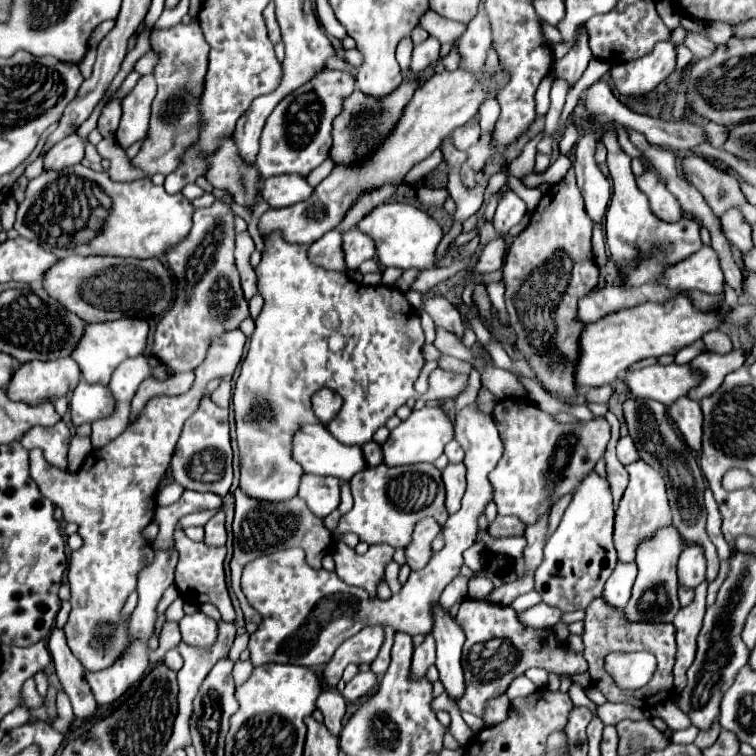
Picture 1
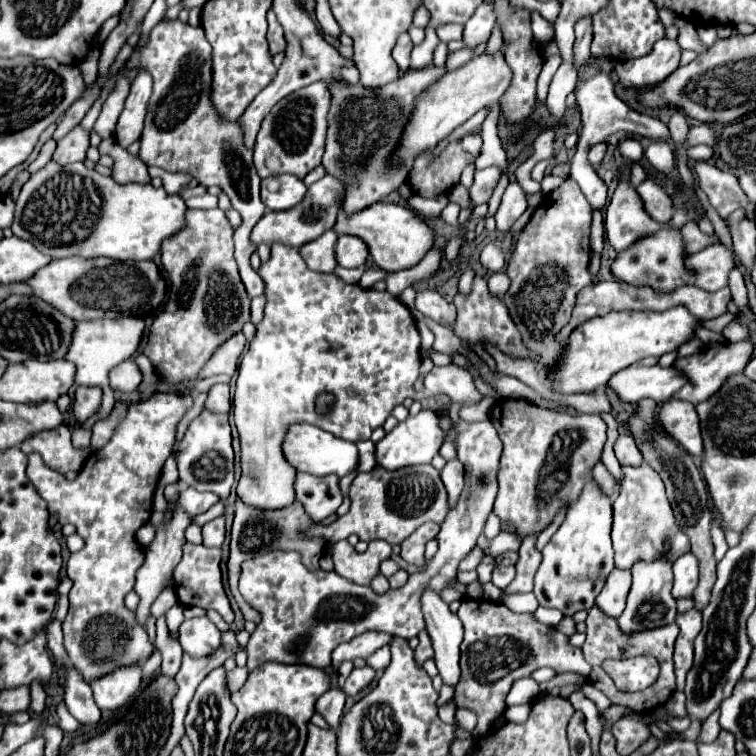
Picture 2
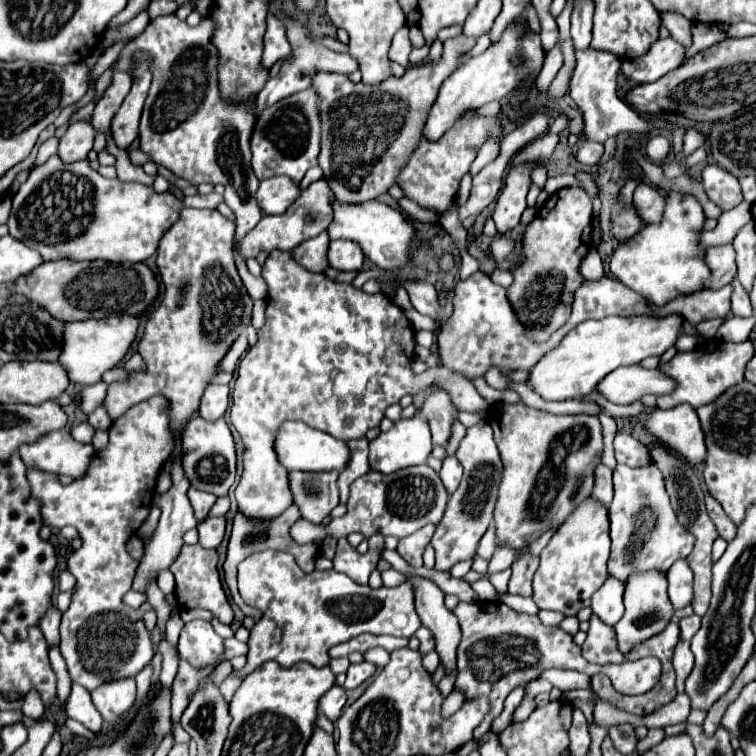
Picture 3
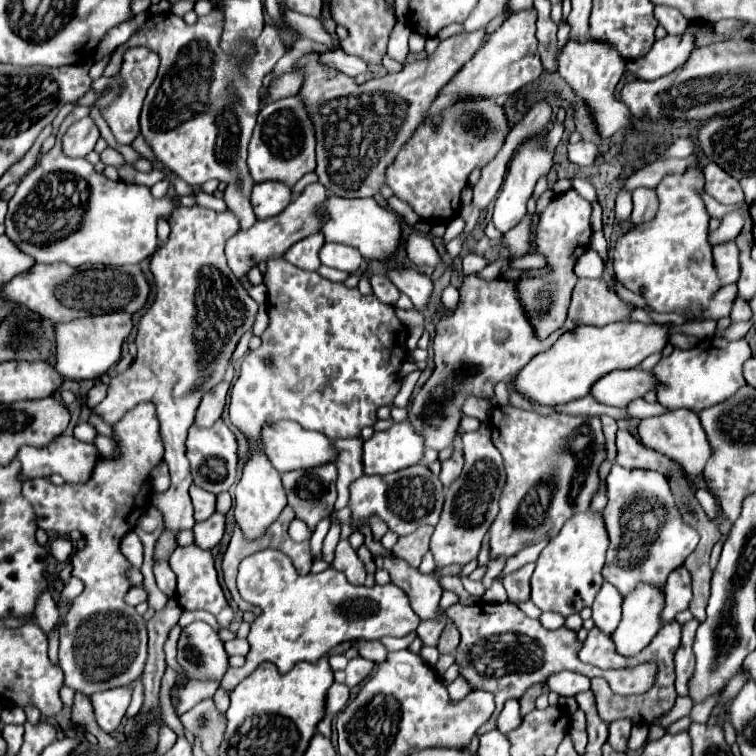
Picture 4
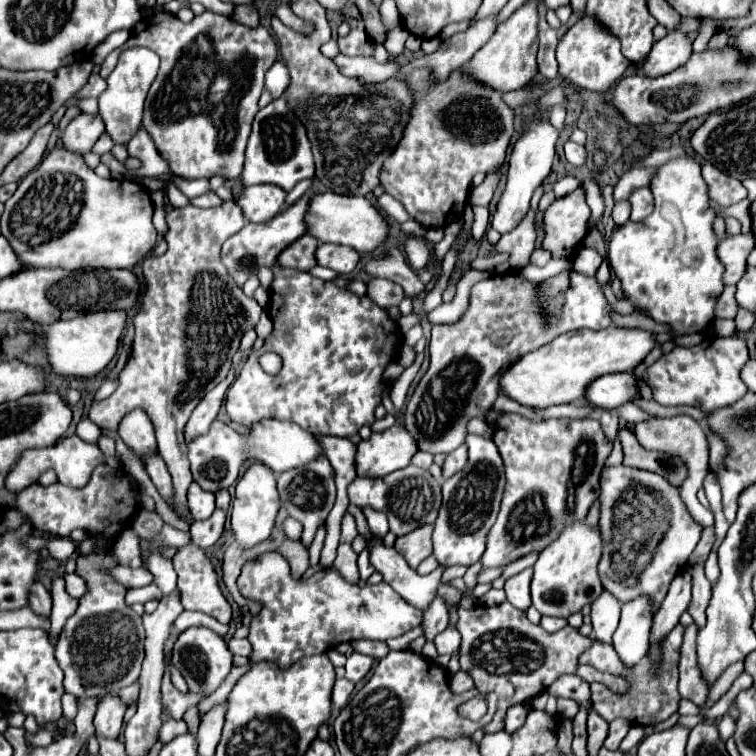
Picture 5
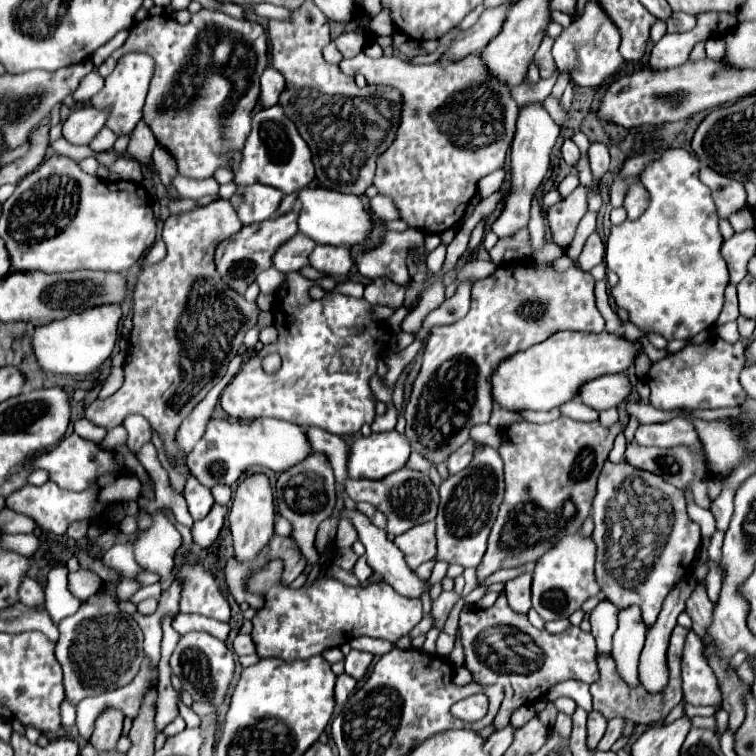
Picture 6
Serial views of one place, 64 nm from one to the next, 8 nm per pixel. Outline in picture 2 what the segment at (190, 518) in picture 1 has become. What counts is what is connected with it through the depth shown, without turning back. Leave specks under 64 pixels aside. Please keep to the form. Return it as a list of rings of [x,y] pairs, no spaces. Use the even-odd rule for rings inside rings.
[[[220,500],[220,502],[214,504],[208,512],[204,512],[204,514],[200,514],[200,516],[194,516],[194,522],[196,522],[196,524],[204,524],[204,522],[208,522],[208,520],[212,520],[212,518],[222,516],[224,510],[226,510],[226,506],[224,506],[224,502]]]

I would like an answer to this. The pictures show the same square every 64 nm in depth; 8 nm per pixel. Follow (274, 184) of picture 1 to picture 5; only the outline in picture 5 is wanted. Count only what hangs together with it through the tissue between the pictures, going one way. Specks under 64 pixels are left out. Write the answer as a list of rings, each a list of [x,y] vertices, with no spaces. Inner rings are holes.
[[[258,184],[246,186],[236,198],[236,204],[242,208],[248,222],[268,222],[282,210],[284,198],[286,192],[282,188],[274,184]]]

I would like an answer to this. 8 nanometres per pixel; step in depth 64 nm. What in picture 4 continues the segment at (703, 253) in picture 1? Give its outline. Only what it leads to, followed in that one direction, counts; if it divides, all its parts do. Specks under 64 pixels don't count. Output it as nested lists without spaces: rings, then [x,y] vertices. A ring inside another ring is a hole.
[[[724,242],[724,244],[716,244],[714,250],[714,264],[718,268],[718,276],[720,276],[720,284],[736,284],[738,276],[740,276],[740,248],[736,248],[736,242]]]

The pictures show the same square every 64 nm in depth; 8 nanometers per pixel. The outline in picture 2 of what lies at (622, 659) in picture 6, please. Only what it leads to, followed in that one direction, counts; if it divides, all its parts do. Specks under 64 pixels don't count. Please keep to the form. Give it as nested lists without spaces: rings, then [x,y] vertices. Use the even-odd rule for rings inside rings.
[[[666,560],[640,562],[632,568],[632,588],[628,592],[626,610],[618,618],[618,626],[624,634],[646,632],[658,626],[672,624],[676,618],[676,600],[670,594],[672,590],[672,564]]]

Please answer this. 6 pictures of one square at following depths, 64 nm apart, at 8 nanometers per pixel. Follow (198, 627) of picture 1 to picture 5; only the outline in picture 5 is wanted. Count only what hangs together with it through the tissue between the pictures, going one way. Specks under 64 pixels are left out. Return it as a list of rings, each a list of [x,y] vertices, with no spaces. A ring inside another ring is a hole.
[[[188,628],[178,636],[174,644],[172,664],[182,672],[190,692],[210,696],[218,690],[218,686],[226,680],[232,670],[232,652],[228,652],[228,646],[222,636],[210,632],[208,628]]]

